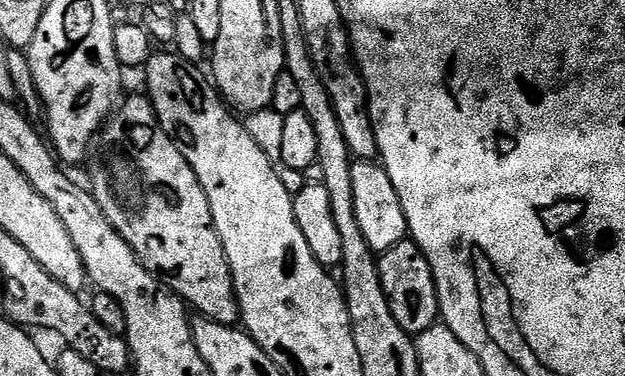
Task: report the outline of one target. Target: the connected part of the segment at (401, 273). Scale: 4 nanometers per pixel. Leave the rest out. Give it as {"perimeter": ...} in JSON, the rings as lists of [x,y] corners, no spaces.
{"perimeter":[[[405,240],[401,244],[393,244],[383,254],[378,255],[381,288],[385,288],[385,300],[389,300],[389,312],[393,312],[393,320],[401,324],[405,333],[418,336],[440,321],[439,297],[433,280],[433,272],[429,268],[429,260],[421,252],[417,243]]]}

